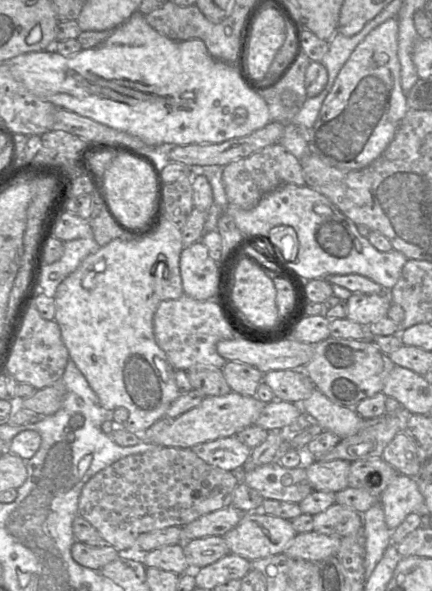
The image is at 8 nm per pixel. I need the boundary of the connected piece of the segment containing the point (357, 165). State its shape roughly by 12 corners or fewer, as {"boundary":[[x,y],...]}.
{"boundary":[[398,18],[340,69],[310,153],[341,170],[376,160],[408,111]]}

